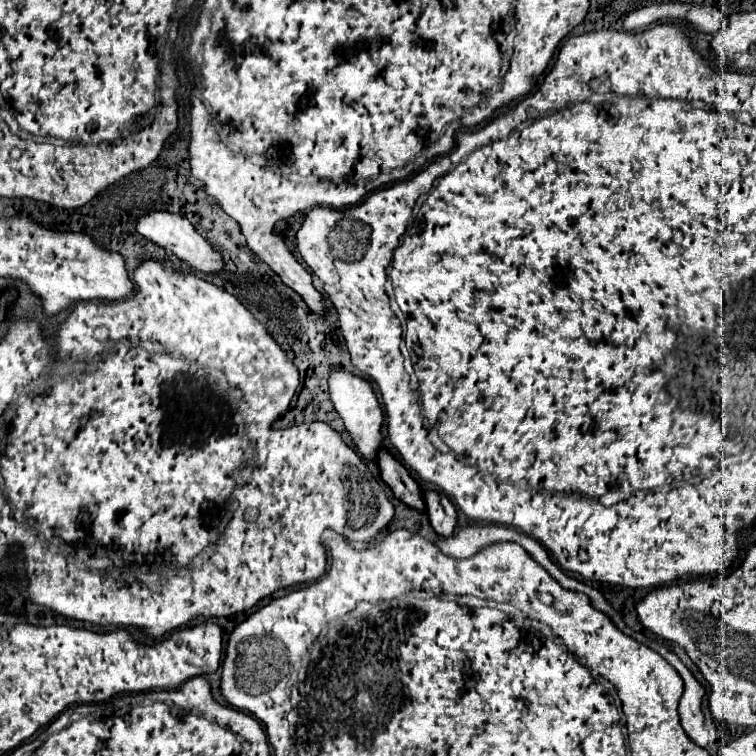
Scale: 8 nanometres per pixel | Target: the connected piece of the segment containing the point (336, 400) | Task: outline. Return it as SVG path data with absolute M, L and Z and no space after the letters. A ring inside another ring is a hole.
M332 368L330 370L330 376L328 376L328 390L330 390L330 400L334 404L334 410L340 414L348 434L352 436L360 456L364 460L376 460L376 454L378 450L382 448L382 434L380 434L380 426L384 422L384 416L382 416L382 408L378 404L378 398L372 390L372 384L362 378L362 376L356 376L348 370L342 370L342 368Z

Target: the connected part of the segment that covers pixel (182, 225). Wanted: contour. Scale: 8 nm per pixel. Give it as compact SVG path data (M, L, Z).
M156 210L156 212L146 212L136 220L136 232L142 234L146 240L156 242L158 246L174 252L180 260L188 262L190 266L210 274L210 272L218 272L222 268L222 256L212 250L212 246L194 230L194 226L180 214L172 214L166 210Z

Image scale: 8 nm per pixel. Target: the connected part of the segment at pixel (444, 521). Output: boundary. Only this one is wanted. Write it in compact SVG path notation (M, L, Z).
M424 490L422 498L426 502L426 514L430 518L432 528L440 536L450 536L456 528L456 510L452 502L444 494L438 494L434 490Z

